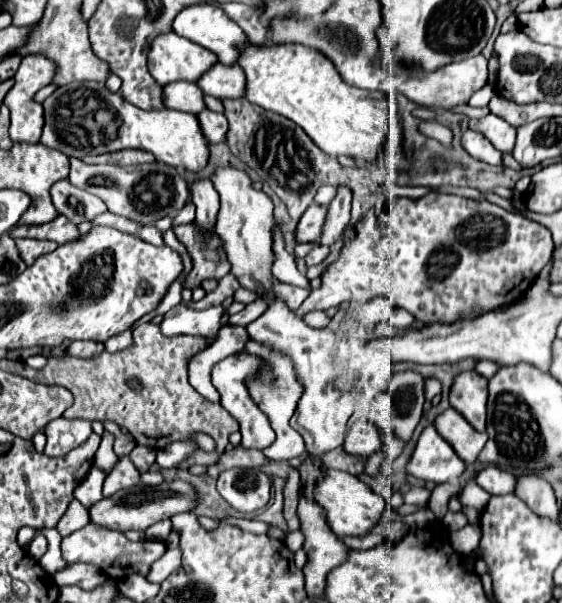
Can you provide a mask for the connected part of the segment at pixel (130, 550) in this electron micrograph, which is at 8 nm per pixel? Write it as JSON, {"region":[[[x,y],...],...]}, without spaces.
{"region":[[[85,525],[83,529],[71,533],[69,537],[65,537],[61,541],[61,553],[63,559],[67,563],[93,563],[99,569],[103,569],[111,579],[121,579],[125,575],[131,573],[139,573],[139,575],[147,575],[151,571],[151,565],[161,559],[165,555],[167,547],[163,541],[139,541],[139,543],[131,543],[127,541],[127,537],[119,531],[109,531],[105,527],[99,525]]]}

